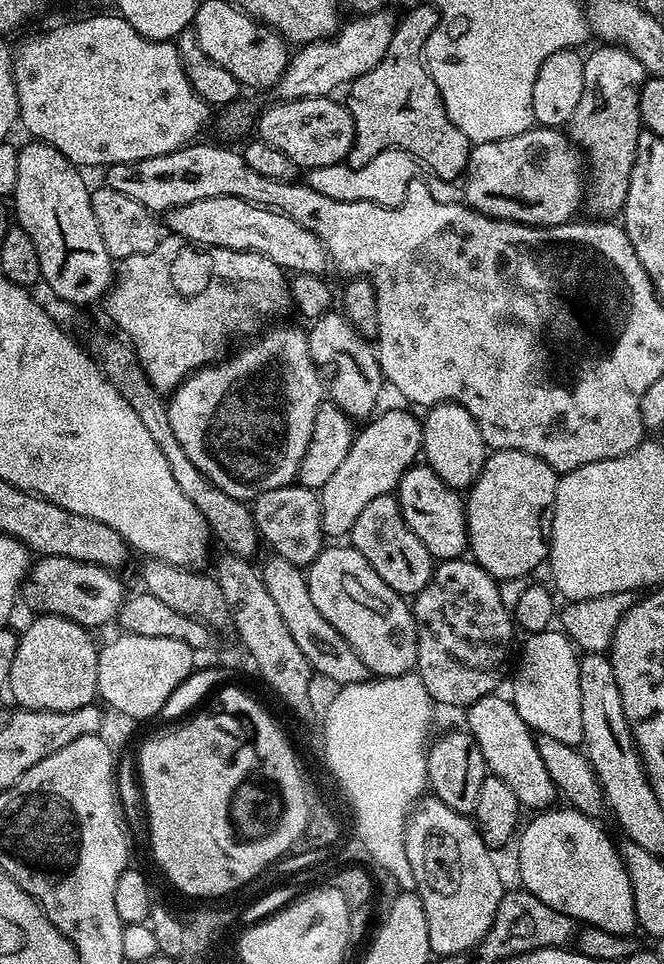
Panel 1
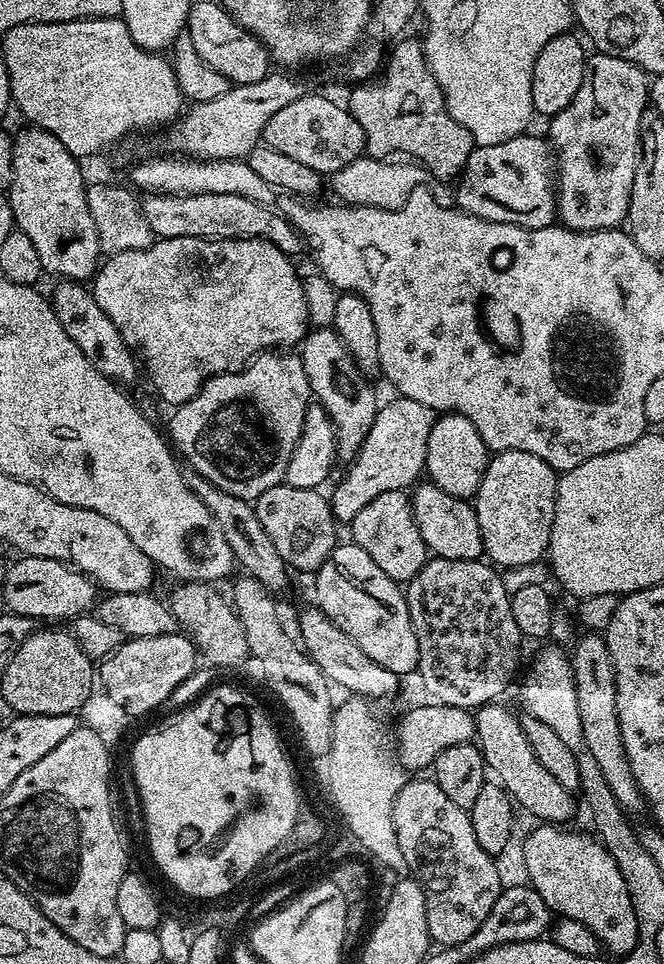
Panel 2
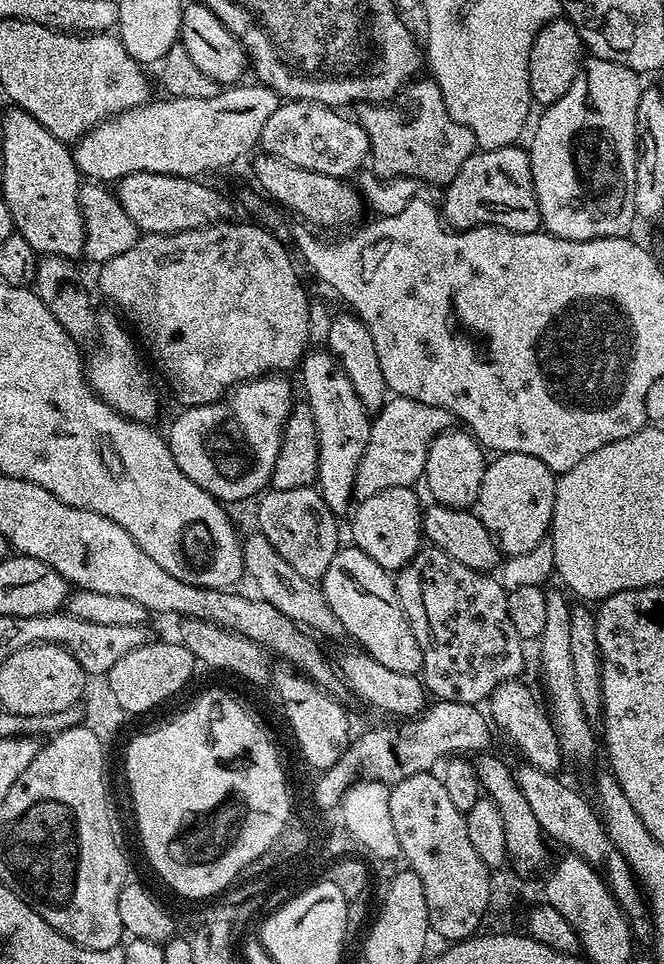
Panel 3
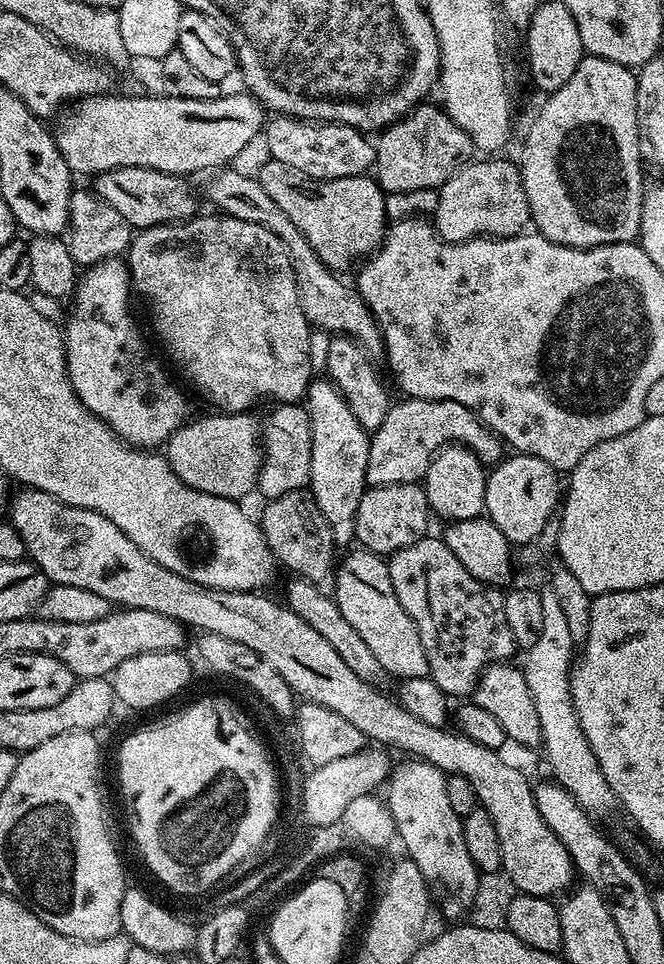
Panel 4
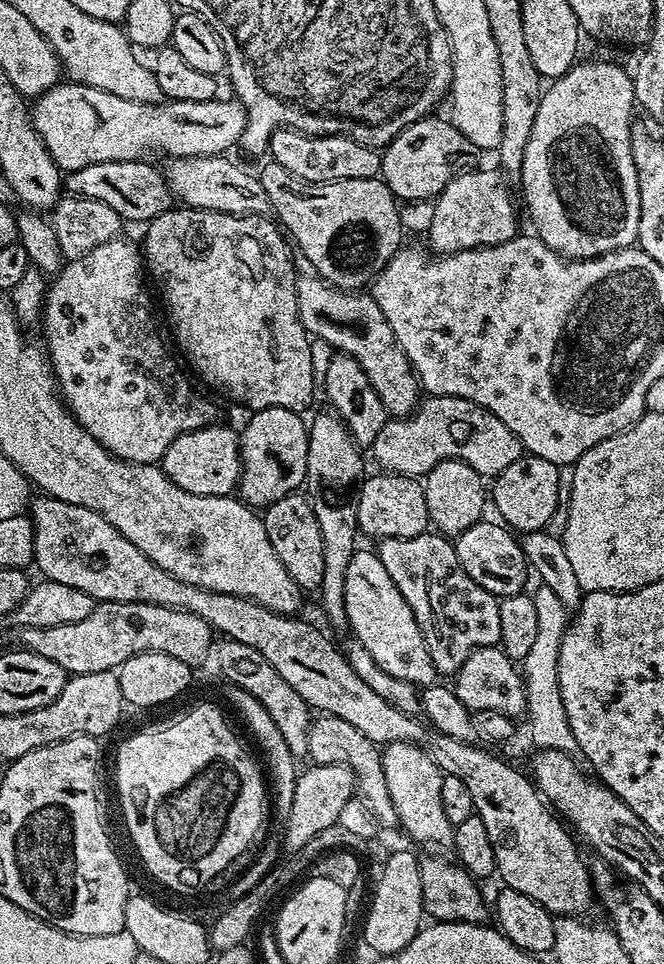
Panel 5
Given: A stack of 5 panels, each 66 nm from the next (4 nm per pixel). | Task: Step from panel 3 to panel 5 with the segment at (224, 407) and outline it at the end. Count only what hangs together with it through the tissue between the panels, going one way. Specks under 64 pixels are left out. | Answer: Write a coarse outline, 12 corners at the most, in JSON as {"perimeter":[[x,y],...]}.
{"perimeter":[[217,422],[170,442],[158,464],[184,492],[230,496],[237,433]]}

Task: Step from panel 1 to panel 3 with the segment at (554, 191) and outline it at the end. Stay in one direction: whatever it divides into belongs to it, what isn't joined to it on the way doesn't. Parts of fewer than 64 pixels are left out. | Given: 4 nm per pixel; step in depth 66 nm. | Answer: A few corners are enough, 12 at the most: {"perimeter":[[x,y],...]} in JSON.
{"perimeter":[[520,146],[472,153],[446,185],[453,229],[539,232]]}

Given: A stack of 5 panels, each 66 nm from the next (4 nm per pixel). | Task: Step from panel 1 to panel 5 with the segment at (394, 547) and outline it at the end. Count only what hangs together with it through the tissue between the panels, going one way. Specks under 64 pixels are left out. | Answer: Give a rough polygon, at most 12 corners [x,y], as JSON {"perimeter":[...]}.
{"perimeter":[[381,471],[359,485],[361,533],[414,538],[429,531],[424,485]]}

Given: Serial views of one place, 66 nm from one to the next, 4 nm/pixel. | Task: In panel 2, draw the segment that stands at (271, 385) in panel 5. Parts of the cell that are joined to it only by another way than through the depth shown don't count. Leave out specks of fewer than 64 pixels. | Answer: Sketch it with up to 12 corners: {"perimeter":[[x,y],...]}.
{"perimeter":[[153,239],[90,280],[171,406],[308,335],[269,240]]}

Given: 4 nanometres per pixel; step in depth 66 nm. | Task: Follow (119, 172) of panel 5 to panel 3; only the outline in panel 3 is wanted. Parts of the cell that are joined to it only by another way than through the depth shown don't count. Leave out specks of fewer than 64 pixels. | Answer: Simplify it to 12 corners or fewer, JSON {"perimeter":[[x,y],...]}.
{"perimeter":[[123,176],[114,191],[141,233],[233,219],[200,178]]}

